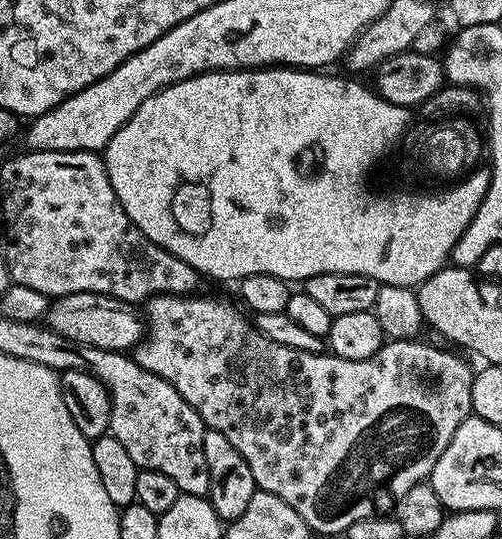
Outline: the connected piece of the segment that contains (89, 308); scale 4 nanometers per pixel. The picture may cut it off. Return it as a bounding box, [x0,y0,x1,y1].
[45,293,145,353]

